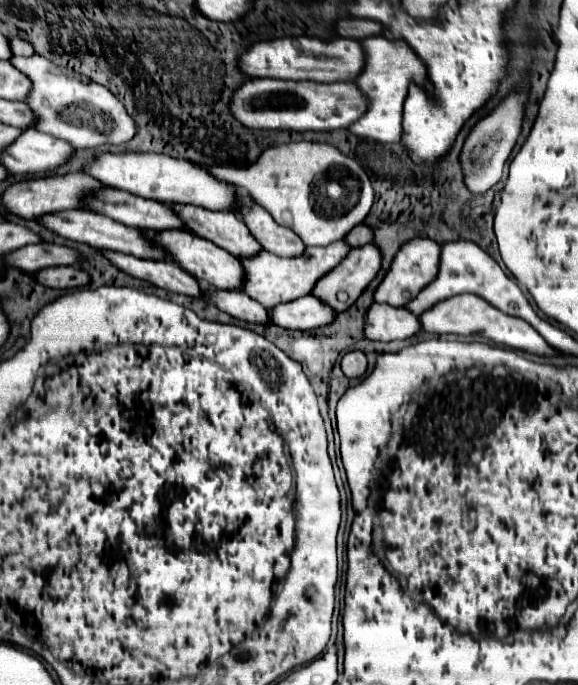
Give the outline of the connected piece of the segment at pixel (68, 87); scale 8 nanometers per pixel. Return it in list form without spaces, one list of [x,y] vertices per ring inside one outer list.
[[[34,54],[30,58],[14,56],[14,58],[10,58],[10,64],[14,68],[18,68],[20,72],[24,72],[30,80],[30,92],[28,92],[26,104],[30,106],[30,110],[34,114],[34,124],[32,124],[34,130],[56,136],[60,140],[66,140],[68,144],[72,144],[76,148],[96,148],[100,144],[122,144],[122,142],[130,140],[136,134],[134,120],[124,110],[124,104],[110,90],[106,90],[104,86],[94,84],[90,80],[82,80],[80,76],[64,74],[60,70],[60,66],[48,62],[46,58],[40,58],[38,54]]]

